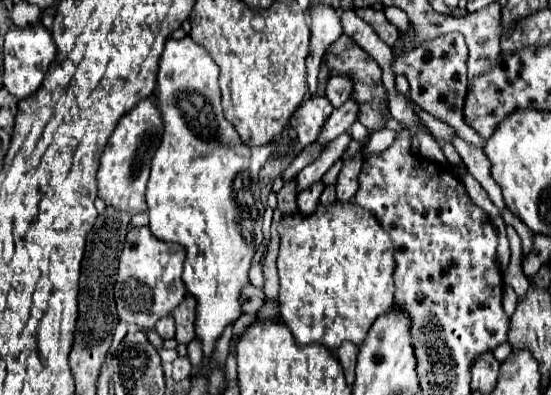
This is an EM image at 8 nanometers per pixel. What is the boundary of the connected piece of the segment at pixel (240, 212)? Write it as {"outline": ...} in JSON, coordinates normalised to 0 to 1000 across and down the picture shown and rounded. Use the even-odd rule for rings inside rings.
{"outline":[[[345,91],[330,101],[309,96],[298,116],[287,182],[283,223],[283,273],[290,278],[298,309],[294,359],[276,400],[276,435],[265,476],[265,511],[272,542],[272,582],[283,603],[298,613],[323,613],[338,628],[334,658],[334,719],[338,734],[359,759],[356,775],[356,851],[370,876],[370,922],[377,916],[392,856],[403,846],[407,825],[428,815],[439,800],[436,785],[436,734],[450,719],[450,684],[465,628],[475,613],[475,542],[479,522],[472,511],[468,435],[494,395],[494,370],[457,380],[443,370],[425,319],[407,299],[399,268],[396,223],[396,167],[385,157],[381,137],[348,106]],[[436,441],[432,511],[425,501],[425,456]]]}

